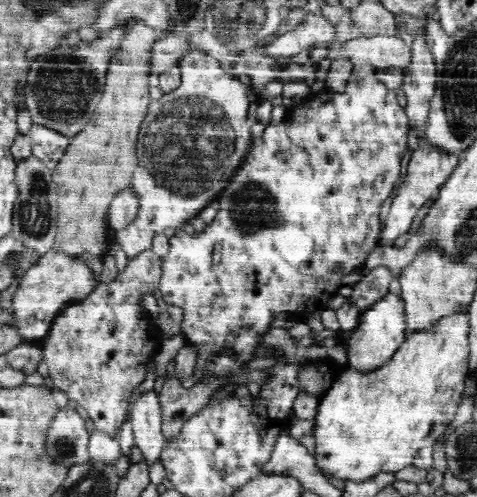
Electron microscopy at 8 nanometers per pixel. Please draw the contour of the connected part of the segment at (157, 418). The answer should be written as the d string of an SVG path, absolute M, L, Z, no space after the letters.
M142 393L131 410L132 431L135 448L140 451L142 461L148 466L160 460L164 445L168 440L162 431L161 405L157 393Z

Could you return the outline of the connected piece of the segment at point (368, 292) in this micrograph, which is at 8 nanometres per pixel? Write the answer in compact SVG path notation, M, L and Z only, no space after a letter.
M388 267L373 268L360 282L350 287L352 294L346 302L361 310L369 308L389 292L389 283L393 278L393 272Z

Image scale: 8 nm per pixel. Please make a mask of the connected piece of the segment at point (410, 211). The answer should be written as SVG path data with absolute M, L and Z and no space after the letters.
M422 132L420 140L418 140L418 146L410 152L405 160L402 179L398 182L394 194L387 203L379 240L383 239L383 242L392 245L396 238L406 234L420 208L424 206L430 196L438 193L439 187L448 180L452 172L456 171L459 162L459 152L454 153L442 149L440 145L436 145L427 136L427 132Z

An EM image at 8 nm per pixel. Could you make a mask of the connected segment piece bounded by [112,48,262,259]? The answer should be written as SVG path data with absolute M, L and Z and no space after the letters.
M196 48L182 50L182 54L180 54L180 58L178 58L178 63L176 65L180 71L180 84L174 88L172 92L164 93L159 100L151 101L146 116L143 118L142 124L140 125L140 132L138 132L136 138L135 152L137 153L137 170L132 174L132 181L129 182L129 189L136 195L136 203L138 203L137 214L134 221L128 227L115 232L112 236L112 241L119 242L121 248L129 257L128 259L140 254L140 252L152 250L153 240L156 235L180 230L187 222L198 216L204 208L208 208L208 206L218 201L219 195L228 188L228 184L230 184L232 178L236 176L240 167L244 164L246 156L248 156L252 150L253 137L250 128L258 122L254 110L258 107L258 104L262 102L256 89L254 89L252 85L246 85L246 83L238 80L238 76L226 72L224 67L213 56L202 53Z

